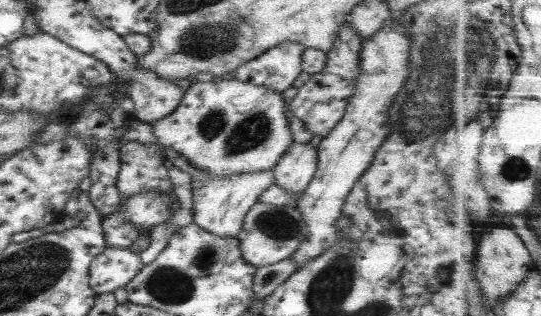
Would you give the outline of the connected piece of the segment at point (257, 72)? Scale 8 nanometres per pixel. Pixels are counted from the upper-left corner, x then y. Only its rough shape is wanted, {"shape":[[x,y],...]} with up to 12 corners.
{"shape":[[281,43],[237,67],[237,81],[283,92],[305,47]]}

